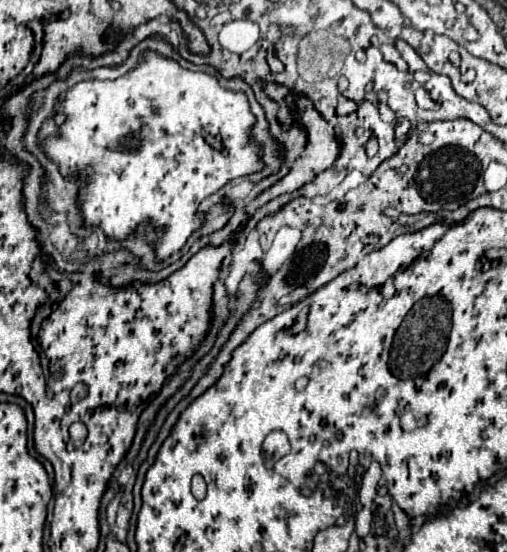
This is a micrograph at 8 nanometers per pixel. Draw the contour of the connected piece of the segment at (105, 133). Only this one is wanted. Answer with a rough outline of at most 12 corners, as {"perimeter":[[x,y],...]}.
{"perimeter":[[147,52],[79,82],[39,142],[85,224],[163,228],[263,168],[247,96]]}

